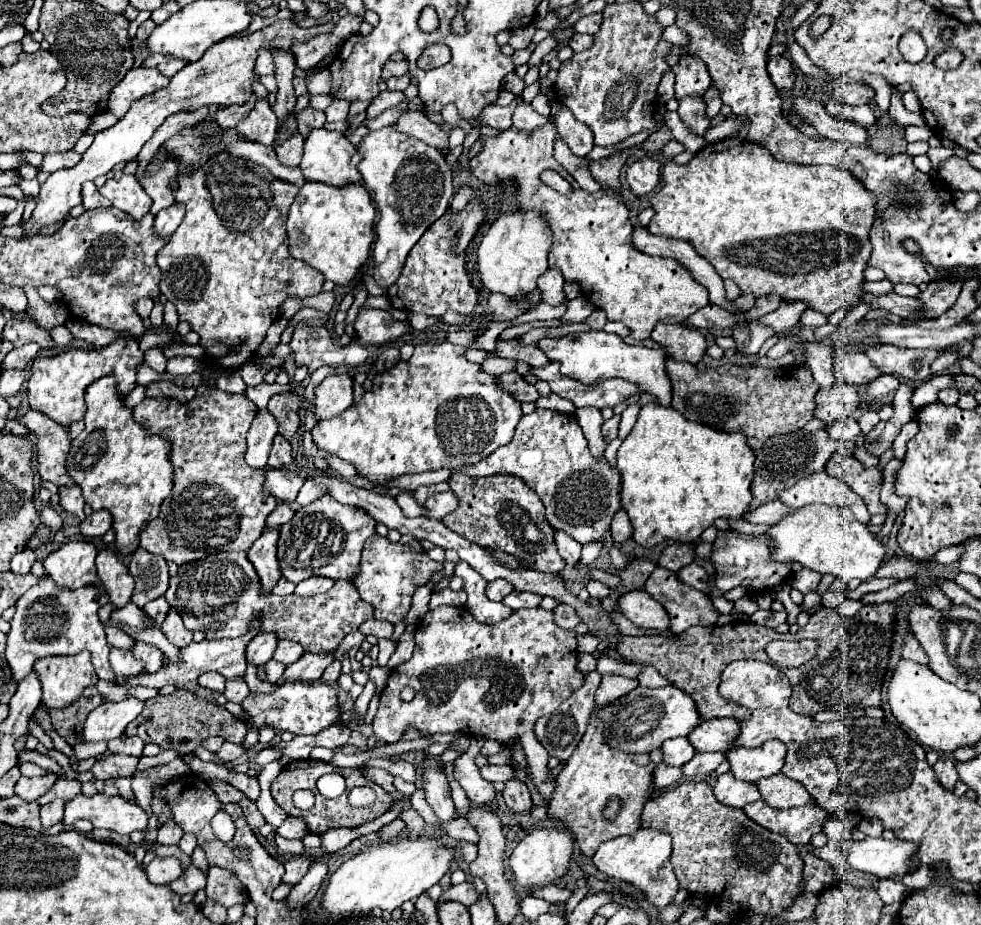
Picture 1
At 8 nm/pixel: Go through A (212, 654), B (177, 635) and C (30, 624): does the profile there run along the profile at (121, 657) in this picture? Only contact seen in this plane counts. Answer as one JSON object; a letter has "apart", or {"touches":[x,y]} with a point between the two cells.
{"A":{"touches":[131,675]},"B":"apart","C":{"touches":[109,664]}}

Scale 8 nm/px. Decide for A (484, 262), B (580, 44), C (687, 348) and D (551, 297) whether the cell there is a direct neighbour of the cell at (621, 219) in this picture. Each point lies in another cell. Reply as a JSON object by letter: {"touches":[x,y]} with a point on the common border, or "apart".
{"A":{"touches":[547,226]},"B":"apart","C":{"touches":[665,322]},"D":{"touches":[558,271]}}

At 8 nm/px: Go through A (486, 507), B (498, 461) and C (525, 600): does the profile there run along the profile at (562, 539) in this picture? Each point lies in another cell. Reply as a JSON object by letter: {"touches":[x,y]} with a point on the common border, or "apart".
{"A":{"touches":[557,549]},"B":{"touches":[569,536]},"C":"apart"}

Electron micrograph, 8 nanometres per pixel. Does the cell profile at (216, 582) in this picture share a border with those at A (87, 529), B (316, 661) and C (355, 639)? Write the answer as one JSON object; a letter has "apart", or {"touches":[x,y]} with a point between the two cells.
{"A":"apart","B":{"touches":[318,653]},"C":{"touches":[342,640]}}

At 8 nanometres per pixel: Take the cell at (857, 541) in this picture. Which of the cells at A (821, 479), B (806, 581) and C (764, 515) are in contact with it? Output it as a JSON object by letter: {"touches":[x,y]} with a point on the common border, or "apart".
{"A":{"touches":[834,506]},"B":{"touches":[813,570]},"C":{"touches":[783,516]}}

